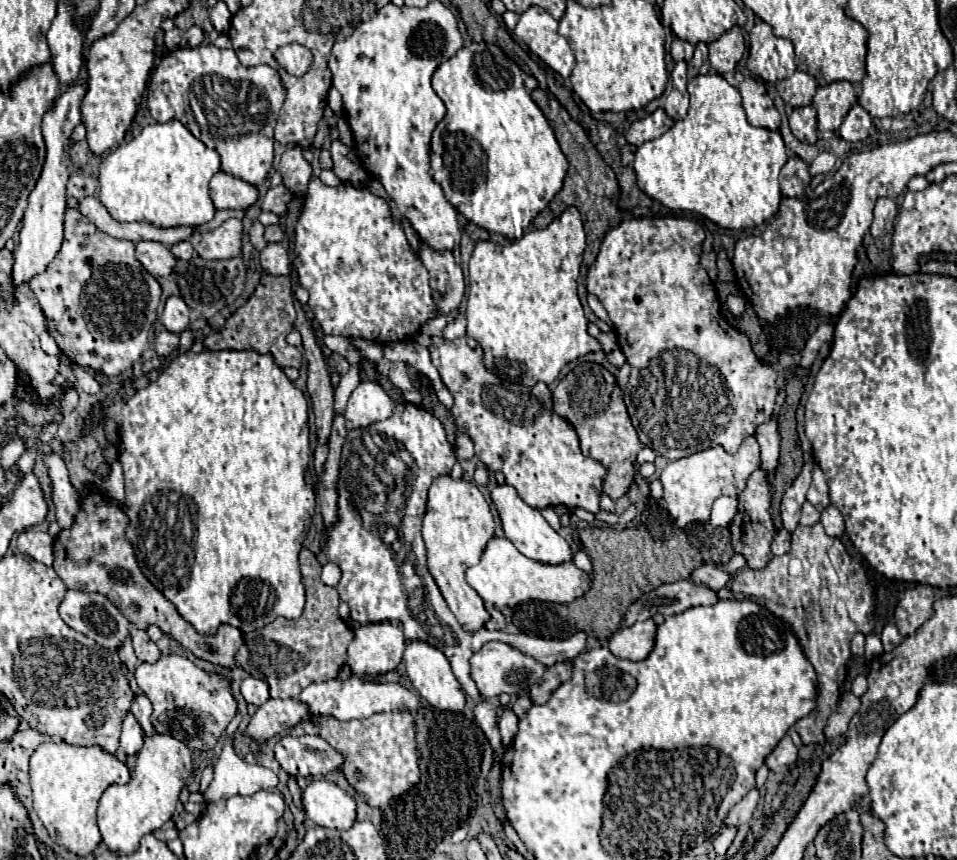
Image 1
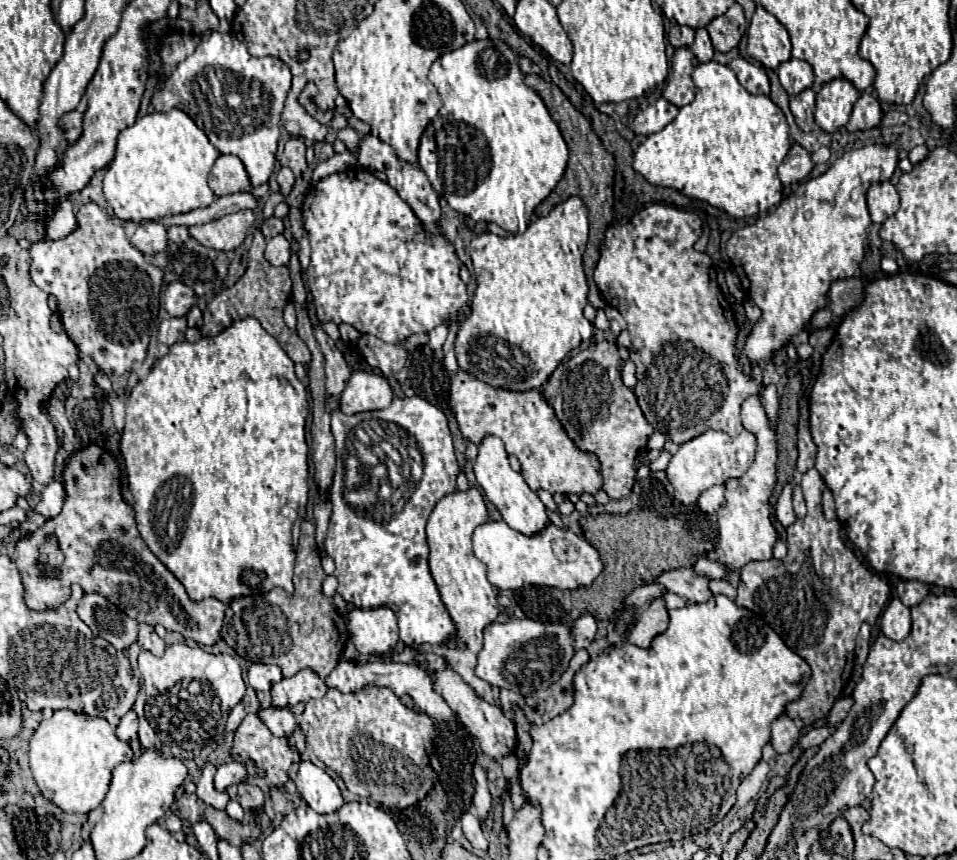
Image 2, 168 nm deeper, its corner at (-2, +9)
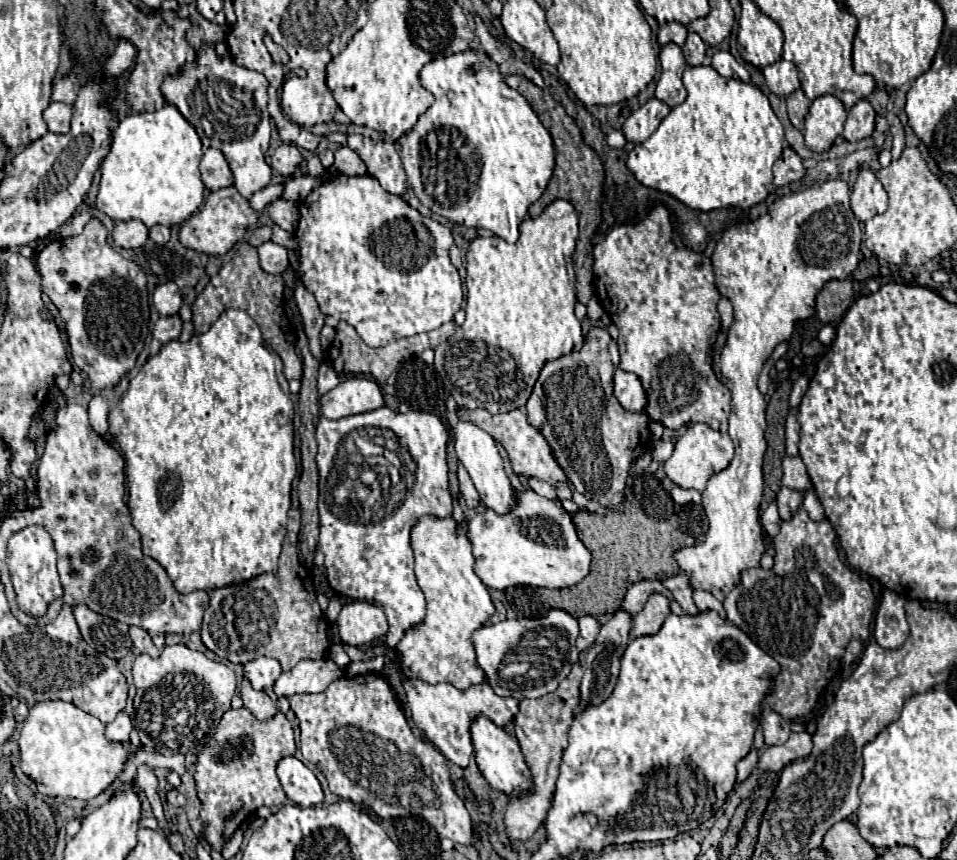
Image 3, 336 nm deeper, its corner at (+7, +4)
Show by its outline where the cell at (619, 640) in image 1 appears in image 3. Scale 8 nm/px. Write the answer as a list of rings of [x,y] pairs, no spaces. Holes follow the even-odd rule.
[[[659,593],[651,595],[645,603],[645,607],[633,617],[633,627],[631,627],[631,633],[629,637],[631,639],[637,639],[637,637],[645,637],[645,635],[655,635],[665,617],[669,615],[669,599],[667,597],[661,597]]]

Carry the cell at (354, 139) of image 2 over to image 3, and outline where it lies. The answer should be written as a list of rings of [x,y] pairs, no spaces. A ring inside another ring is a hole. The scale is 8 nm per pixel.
[[[341,145],[335,151],[333,169],[339,171],[339,173],[343,173],[343,175],[365,175],[367,173],[365,163],[361,161],[361,157],[355,151],[351,151],[347,145]]]

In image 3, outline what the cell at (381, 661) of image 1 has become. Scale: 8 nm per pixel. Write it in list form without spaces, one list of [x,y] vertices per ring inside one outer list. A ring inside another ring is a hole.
[[[353,601],[343,605],[337,625],[343,643],[353,647],[367,645],[387,635],[387,617],[383,609],[373,603]]]

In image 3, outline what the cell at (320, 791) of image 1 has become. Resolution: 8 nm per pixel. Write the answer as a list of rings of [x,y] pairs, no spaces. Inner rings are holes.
[[[285,757],[277,765],[277,775],[285,795],[301,807],[315,807],[323,803],[323,789],[311,769],[299,759]]]

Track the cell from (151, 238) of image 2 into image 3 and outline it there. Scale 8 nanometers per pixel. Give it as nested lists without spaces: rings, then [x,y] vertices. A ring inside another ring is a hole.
[[[141,221],[115,223],[115,229],[113,229],[115,245],[125,247],[125,249],[135,249],[135,247],[143,247],[147,239],[149,239],[149,229],[141,225]]]

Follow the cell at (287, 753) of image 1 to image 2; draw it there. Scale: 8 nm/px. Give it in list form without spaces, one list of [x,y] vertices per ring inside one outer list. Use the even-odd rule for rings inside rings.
[[[262,706],[258,710],[258,716],[274,736],[292,736],[294,726],[296,726],[296,718],[288,708]]]

